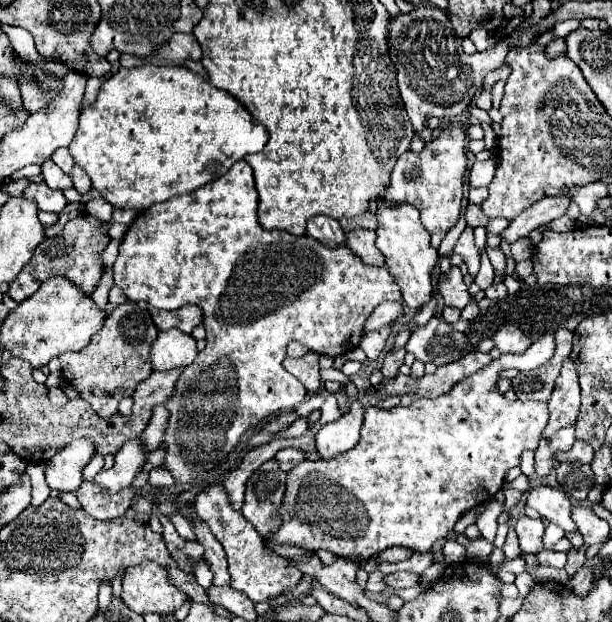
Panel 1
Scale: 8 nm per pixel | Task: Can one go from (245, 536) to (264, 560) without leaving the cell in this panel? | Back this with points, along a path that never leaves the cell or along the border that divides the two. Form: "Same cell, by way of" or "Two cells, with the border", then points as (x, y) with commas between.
Same cell, by way of (256, 542)

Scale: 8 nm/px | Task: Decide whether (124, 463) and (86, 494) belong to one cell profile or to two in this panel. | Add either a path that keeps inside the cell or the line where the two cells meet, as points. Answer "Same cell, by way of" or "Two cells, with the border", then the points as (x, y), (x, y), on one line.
Two cells, with the border (93, 481), (94, 486), (108, 496), (114, 496), (131, 486)

